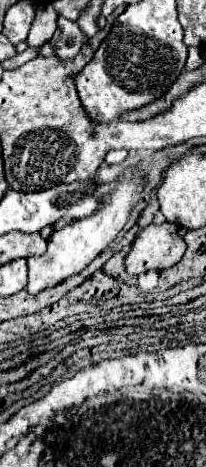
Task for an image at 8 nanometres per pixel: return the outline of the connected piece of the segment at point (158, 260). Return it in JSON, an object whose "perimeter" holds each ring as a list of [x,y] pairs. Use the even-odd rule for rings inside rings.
{"perimeter":[[[162,223],[160,227],[144,227],[130,253],[124,259],[124,269],[128,275],[142,275],[146,271],[170,269],[176,265],[186,251],[186,243],[178,231],[178,225]]]}

